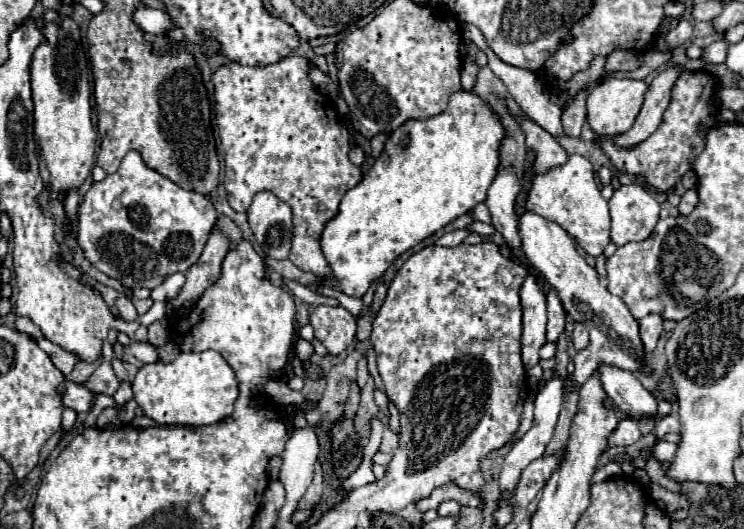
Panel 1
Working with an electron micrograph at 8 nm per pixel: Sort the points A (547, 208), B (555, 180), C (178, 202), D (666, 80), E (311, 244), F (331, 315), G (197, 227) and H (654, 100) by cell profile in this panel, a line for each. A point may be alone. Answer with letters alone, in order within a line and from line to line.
A B
C G
D H
E
F

